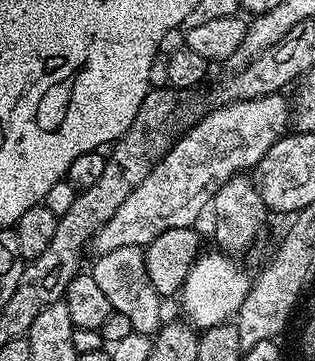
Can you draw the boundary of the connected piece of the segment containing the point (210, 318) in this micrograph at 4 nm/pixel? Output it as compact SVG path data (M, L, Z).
M220 250L215 251L205 251L196 257L186 274L186 282L178 293L178 301L180 300L185 314L188 315L187 323L197 330L229 323L252 288L253 277L250 272L248 276L247 270L239 268L232 261L235 259L231 255Z

